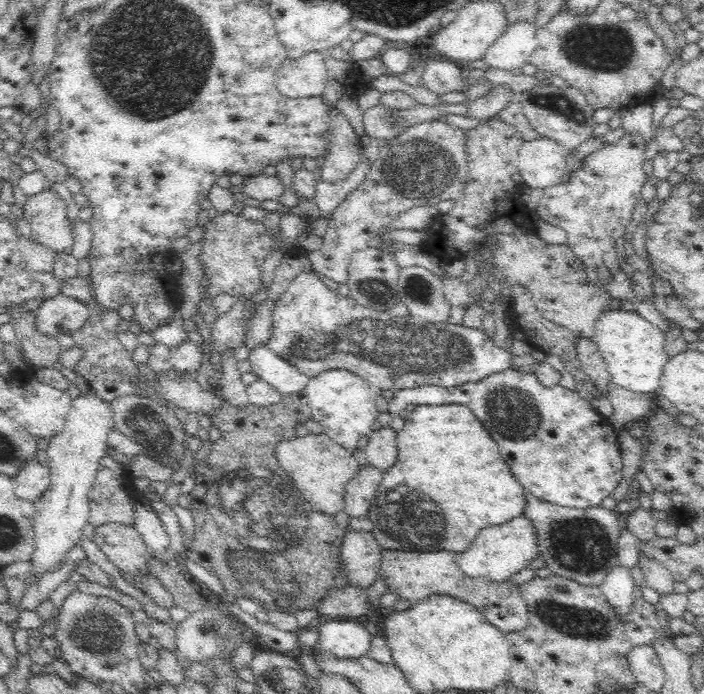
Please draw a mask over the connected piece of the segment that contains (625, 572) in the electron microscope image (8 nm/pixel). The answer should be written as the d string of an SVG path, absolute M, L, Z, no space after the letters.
M616 565L604 579L600 590L608 604L612 605L614 613L622 619L631 611L634 604L634 581L630 576L630 571L626 567Z

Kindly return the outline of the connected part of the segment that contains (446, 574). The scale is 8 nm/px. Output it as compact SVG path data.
M381 548L377 578L386 583L386 592L396 594L410 604L426 600L432 594L440 594L453 596L482 610L487 603L490 580L486 577L471 577L462 573L454 560L456 560L456 553L450 551L404 552Z

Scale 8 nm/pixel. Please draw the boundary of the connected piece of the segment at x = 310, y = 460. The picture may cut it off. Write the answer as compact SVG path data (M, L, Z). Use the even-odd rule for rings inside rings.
M310 433L303 438L278 442L274 454L277 464L292 479L295 493L308 500L314 511L334 515L343 510L345 486L361 470L353 453L336 444L326 434Z

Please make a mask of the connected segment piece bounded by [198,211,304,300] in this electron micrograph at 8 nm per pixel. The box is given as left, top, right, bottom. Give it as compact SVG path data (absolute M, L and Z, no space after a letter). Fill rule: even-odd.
M229 211L216 214L202 226L202 230L202 248L198 260L202 266L203 279L206 279L206 290L201 292L201 299L206 295L211 300L218 294L248 297L263 288L260 267L265 256L276 251L281 251L283 256L304 254L297 239L290 246L281 248L281 228L267 227L262 220L246 219L242 214L236 215Z

